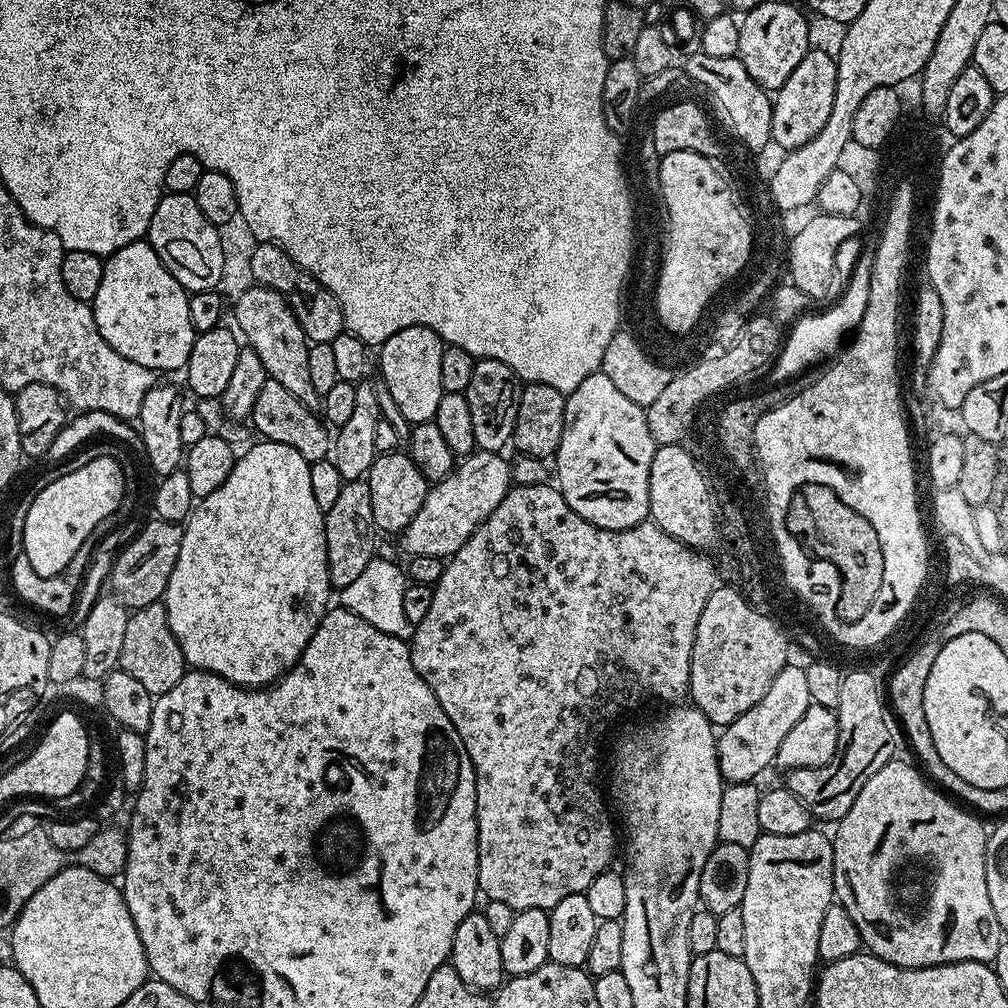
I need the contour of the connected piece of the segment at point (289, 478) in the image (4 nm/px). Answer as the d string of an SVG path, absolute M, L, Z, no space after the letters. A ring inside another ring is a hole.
M273 440L259 442L248 453L237 459L234 470L230 470L230 478L214 490L214 494L203 497L193 507L191 516L183 525L182 550L178 550L178 562L174 562L174 574L170 574L170 582L166 586L162 603L170 630L178 638L178 646L184 655L185 665L201 672L213 672L239 688L259 688L276 683L284 673L290 671L298 662L302 650L306 650L306 642L314 638L314 630L322 622L324 613L330 607L328 595L334 592L332 579L328 573L328 555L326 554L326 534L324 533L324 511L314 498L314 490L310 486L309 461L298 454L290 446L282 446Z

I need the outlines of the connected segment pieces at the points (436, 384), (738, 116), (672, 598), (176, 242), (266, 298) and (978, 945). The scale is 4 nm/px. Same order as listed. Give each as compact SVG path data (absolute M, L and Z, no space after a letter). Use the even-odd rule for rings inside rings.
M410 326L406 330L398 330L398 334L379 345L379 375L386 382L390 394L394 394L398 410L402 410L411 425L432 420L438 410L438 402L444 397L442 354L445 347L437 332L426 326Z
M696 50L693 56L688 56L682 62L683 75L694 83L701 84L712 91L712 96L728 108L728 120L736 124L735 139L745 145L749 153L760 152L769 147L772 138L772 102L773 97L754 78L750 78L746 66L742 66L740 57L710 58L710 54Z
M545 482L536 485L520 485L517 484L509 488L506 498L502 498L502 502L498 502L498 506L494 508L494 514L490 514L490 518L486 518L478 526L478 530L474 530L474 534L470 534L470 538L462 546L462 550L455 552L452 557L444 565L444 573L438 578L438 582L434 585L432 593L434 599L430 602L430 610L426 614L426 618L422 618L422 622L415 625L415 632L410 639L410 647L412 650L412 661L414 662L414 670L418 670L418 674L426 682L426 686L430 686L430 690L434 690L434 698L438 698L438 706L442 706L442 710L446 710L446 718L450 718L450 722L454 722L454 730L458 730L458 734L462 738L462 746L466 746L466 754L472 763L472 769L476 775L476 841L478 842L478 882L480 883L480 892L487 897L488 900L494 902L506 902L506 906L515 908L517 912L522 910L530 910L531 908L542 908L550 910L558 902L562 902L562 898L566 898L566 894L578 894L588 891L590 882L594 882L594 878L598 878L598 874L609 871L612 860L612 855L617 855L618 844L616 848L616 832L612 829L612 820L608 817L608 812L604 809L604 800L600 797L600 788L596 785L596 759L600 756L600 735L604 732L604 727L611 722L615 716L623 714L627 708L636 708L639 704L644 704L647 700L661 700L664 706L672 706L689 695L688 679L690 678L690 662L692 661L692 651L694 650L694 638L698 630L698 618L702 618L702 609L706 606L706 598L710 598L713 588L717 587L718 575L717 565L707 560L703 551L686 546L682 542L678 542L678 538L670 538L670 534L666 534L666 530L662 530L657 524L645 522L627 528L626 530L606 530L594 526L590 522L586 522L586 518L582 518L574 510L570 510L570 506L566 502L564 495L560 493L559 488L551 483Z
M168 192L161 195L158 206L152 210L152 217L146 226L146 239L158 254L158 258L170 270L170 274L189 293L201 292L207 288L216 288L224 276L224 244L220 241L221 229L212 224L198 210L195 195L186 192Z
M251 287L236 300L235 327L239 335L246 341L247 347L252 348L258 358L262 358L262 366L266 366L268 379L286 386L286 390L290 390L290 394L294 394L294 398L298 398L298 402L302 402L307 408L319 409L322 397L310 383L308 335L302 330L298 318L292 313L292 308L282 294L269 288Z
M894 758L886 766L882 766L882 770L878 770L878 774L874 774L874 778L870 778L870 782L862 786L862 790L858 790L858 798L854 798L854 806L850 806L850 810L846 810L844 817L835 825L836 836L831 837L834 858L832 890L835 903L843 906L846 914L854 918L854 926L858 926L861 945L872 955L899 968L929 968L967 960L988 964L995 961L1002 943L1002 933L998 918L994 914L994 906L990 906L990 890L986 890L986 866L984 865L984 851L988 845L986 828L984 832L983 826L970 813L955 808L950 802L952 800L943 791L933 787L926 779L925 773L915 763L912 764L903 764L900 758Z

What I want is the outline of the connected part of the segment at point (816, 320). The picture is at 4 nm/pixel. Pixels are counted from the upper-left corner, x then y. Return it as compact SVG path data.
M872 236L865 240L862 250L854 264L848 284L839 300L834 306L822 312L808 312L794 321L787 331L785 340L781 345L780 353L775 363L769 369L769 383L781 384L791 377L821 363L822 359L833 357L849 337L860 325L862 315L866 312L866 303L870 294L870 273L874 266L874 254L878 250L879 237Z

